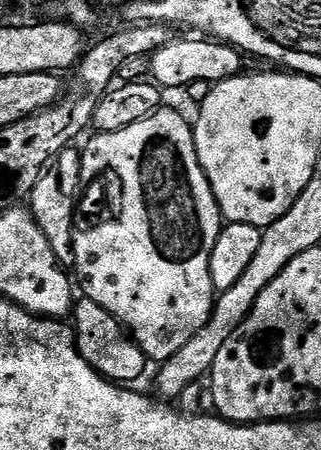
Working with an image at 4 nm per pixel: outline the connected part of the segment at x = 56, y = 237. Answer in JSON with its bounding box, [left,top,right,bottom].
[28,147,81,267]

